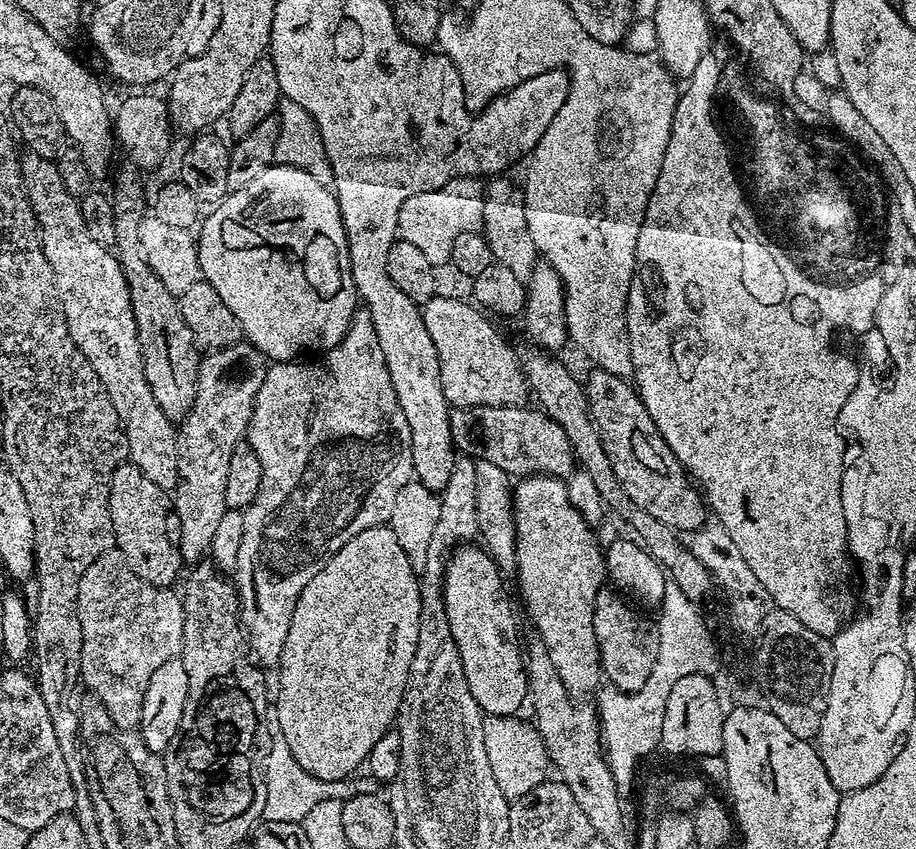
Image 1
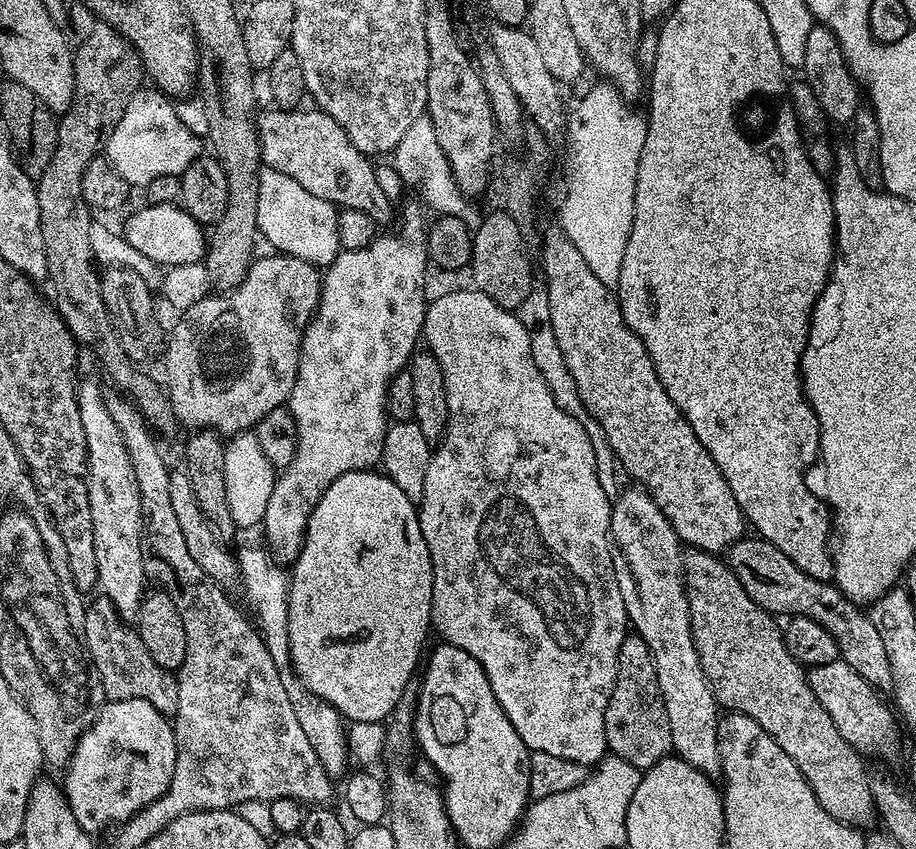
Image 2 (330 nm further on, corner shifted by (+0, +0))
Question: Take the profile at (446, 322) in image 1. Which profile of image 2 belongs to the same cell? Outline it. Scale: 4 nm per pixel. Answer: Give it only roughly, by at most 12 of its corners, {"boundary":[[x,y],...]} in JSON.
{"boundary":[[427,305],[432,628],[609,751],[630,628],[590,434],[515,311]]}

